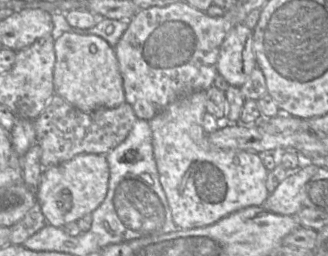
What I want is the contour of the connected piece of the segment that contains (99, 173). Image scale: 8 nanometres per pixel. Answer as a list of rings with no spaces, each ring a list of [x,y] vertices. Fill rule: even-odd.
[[[78,154],[68,161],[43,169],[36,190],[37,207],[47,224],[63,227],[91,214],[104,201],[108,181],[109,166],[105,155]]]

